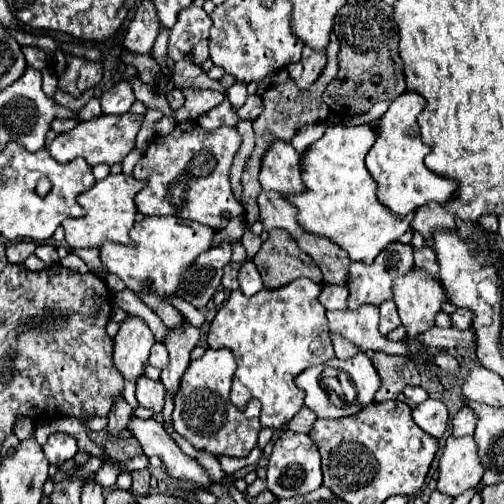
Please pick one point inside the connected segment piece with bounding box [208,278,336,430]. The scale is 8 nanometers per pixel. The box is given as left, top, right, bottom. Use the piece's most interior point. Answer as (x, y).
(274, 335)

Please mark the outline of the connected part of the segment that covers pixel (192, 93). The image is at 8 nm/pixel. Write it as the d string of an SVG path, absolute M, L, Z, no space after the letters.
M184 90L184 96L186 102L180 110L176 110L176 122L196 120L198 116L216 108L224 100L224 94L218 90Z

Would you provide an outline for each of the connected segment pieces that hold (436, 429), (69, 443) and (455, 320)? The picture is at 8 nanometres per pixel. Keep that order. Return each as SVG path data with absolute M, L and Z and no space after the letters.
M428 398L412 410L412 418L424 432L440 438L448 426L448 408L444 406L444 402Z
M52 434L48 438L48 442L44 444L44 456L48 458L48 462L52 466L60 466L64 464L66 460L72 460L74 454L78 452L78 446L76 446L76 440L68 434Z
M458 308L452 314L452 326L456 326L456 328L470 328L470 324L472 324L472 312L470 310Z

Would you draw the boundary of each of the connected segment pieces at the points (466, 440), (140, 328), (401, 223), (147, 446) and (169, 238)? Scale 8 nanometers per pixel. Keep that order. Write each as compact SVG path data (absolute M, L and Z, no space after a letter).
M472 436L448 438L444 454L440 458L438 490L450 496L458 496L468 488L478 486L484 466L480 462L476 440Z
M128 318L122 322L114 338L112 360L124 380L136 384L138 378L144 376L152 344L154 334L142 318Z
M368 124L360 126L328 126L324 136L302 154L302 180L308 192L288 196L298 208L298 222L306 232L328 236L342 246L354 262L372 262L384 246L398 240L414 220L414 212L406 216L392 214L376 200L376 182L366 170L364 158L376 140L376 132Z
M132 416L128 430L132 430L132 434L138 438L138 442L148 458L158 456L164 462L164 466L172 478L186 480L186 482L192 482L202 488L212 486L212 478L198 464L198 460L184 454L180 450L180 446L166 434L166 430L158 422L154 422L152 418L140 420L140 418Z
M144 216L130 230L130 238L134 244L124 246L116 242L106 242L100 248L104 266L114 272L128 288L134 292L150 292L158 300L168 300L176 296L176 286L188 270L196 262L196 258L212 248L216 232L210 226L200 226L200 222L180 220L176 216Z

